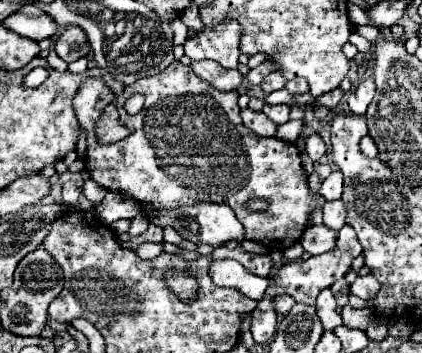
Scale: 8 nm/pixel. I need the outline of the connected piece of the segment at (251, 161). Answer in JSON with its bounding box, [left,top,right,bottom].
[76,62,326,250]

